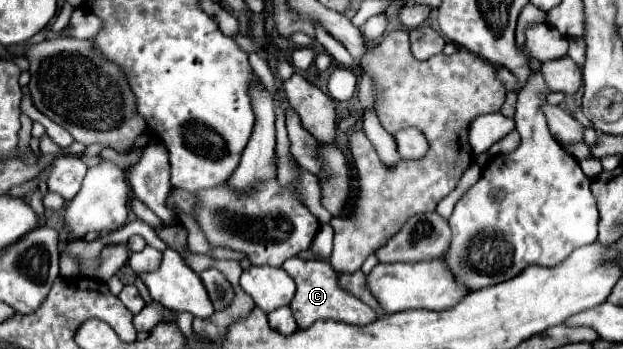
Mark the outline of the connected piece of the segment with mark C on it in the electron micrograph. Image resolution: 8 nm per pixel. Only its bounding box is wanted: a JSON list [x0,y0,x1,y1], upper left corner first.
[283,257,377,329]

